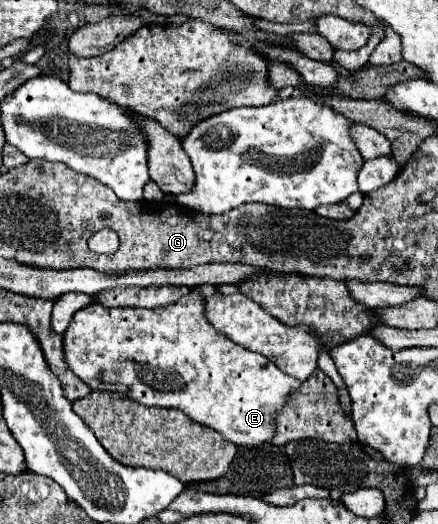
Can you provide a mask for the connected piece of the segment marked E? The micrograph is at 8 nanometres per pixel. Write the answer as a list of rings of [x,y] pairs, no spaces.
[[[192,291],[184,301],[160,309],[140,307],[102,307],[90,303],[76,311],[64,331],[64,359],[72,373],[80,377],[94,391],[116,391],[146,407],[174,407],[182,409],[192,421],[216,429],[224,439],[256,447],[268,443],[276,433],[276,413],[282,409],[288,393],[300,385],[300,381],[282,373],[272,361],[252,353],[226,337],[220,337],[216,329],[210,329],[204,321],[204,297]]]

